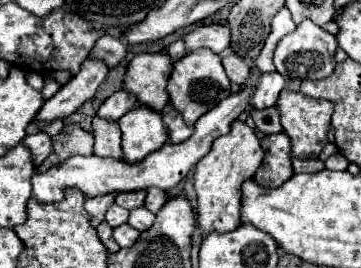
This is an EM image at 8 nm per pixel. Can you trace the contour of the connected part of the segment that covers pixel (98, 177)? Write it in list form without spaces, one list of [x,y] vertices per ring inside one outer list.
[[[255,60],[249,62],[249,68],[251,68],[251,78],[247,78],[247,84],[243,84],[239,92],[229,94],[225,100],[221,100],[211,112],[207,112],[207,116],[201,116],[195,122],[195,132],[189,140],[181,144],[167,142],[163,148],[159,148],[157,152],[151,152],[149,156],[145,156],[141,162],[135,162],[135,164],[125,162],[125,160],[103,160],[95,155],[72,156],[62,162],[61,166],[53,166],[43,174],[33,176],[33,198],[37,202],[61,202],[65,198],[67,188],[77,188],[89,198],[111,194],[111,192],[137,192],[137,190],[147,190],[147,188],[161,188],[167,192],[175,188],[187,176],[187,172],[211,150],[213,140],[227,134],[231,128],[231,122],[237,120],[237,116],[247,110],[247,104],[251,102],[251,96],[255,92],[255,84],[259,82],[259,76],[261,76],[261,70],[257,68]]]

